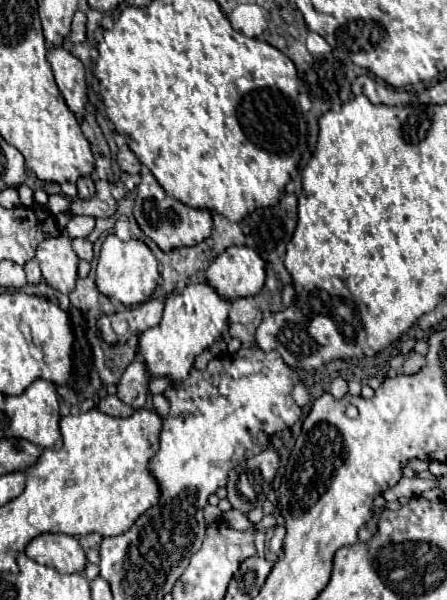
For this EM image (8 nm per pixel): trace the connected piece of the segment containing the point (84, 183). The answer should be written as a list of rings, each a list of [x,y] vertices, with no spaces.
[[[81,177],[77,181],[77,191],[79,191],[79,197],[81,199],[93,199],[95,195],[95,185],[91,181],[91,177]]]

